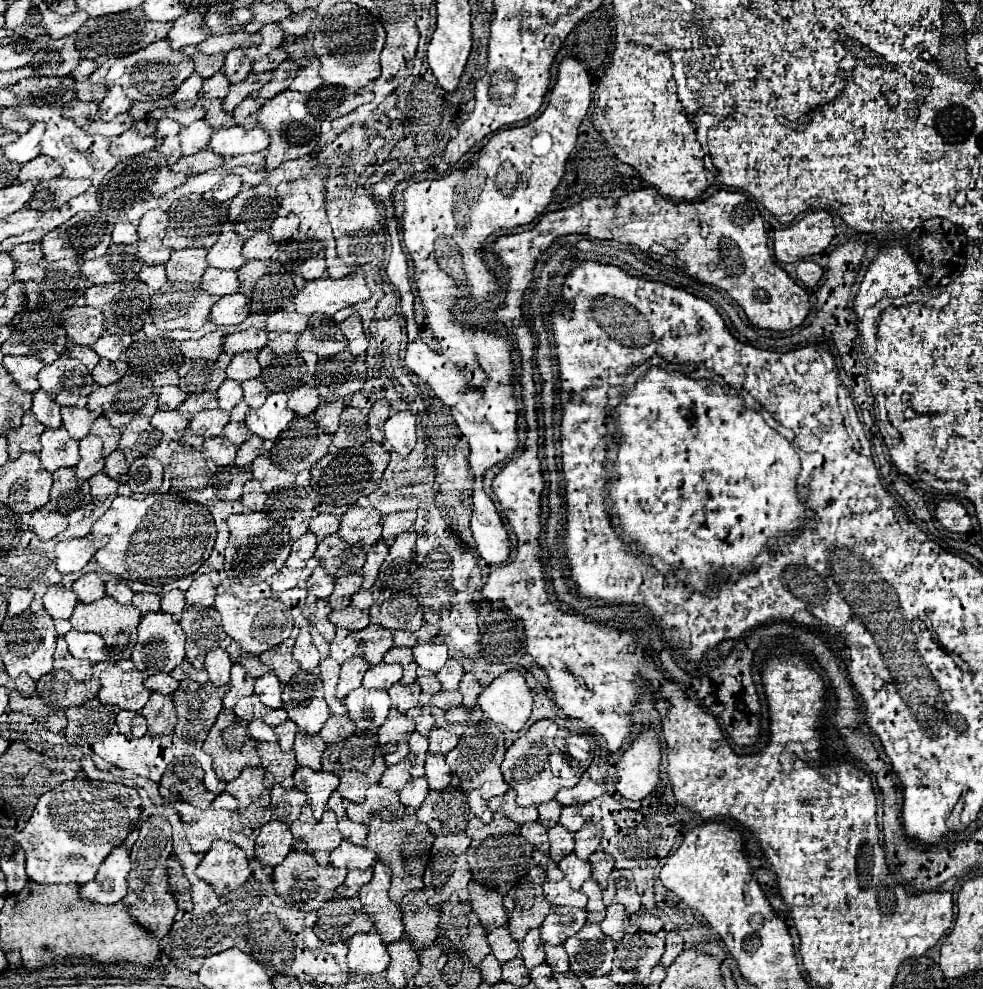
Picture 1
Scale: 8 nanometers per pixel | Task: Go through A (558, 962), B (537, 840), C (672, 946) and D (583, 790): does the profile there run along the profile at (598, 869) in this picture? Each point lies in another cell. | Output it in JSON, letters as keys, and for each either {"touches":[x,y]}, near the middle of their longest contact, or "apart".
{"A":"apart","B":"apart","C":"apart","D":"apart"}

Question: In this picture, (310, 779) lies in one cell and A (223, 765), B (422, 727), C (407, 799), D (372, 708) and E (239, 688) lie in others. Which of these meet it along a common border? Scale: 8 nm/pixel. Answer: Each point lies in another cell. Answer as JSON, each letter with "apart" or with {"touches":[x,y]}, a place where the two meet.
{"A":"apart","B":"apart","C":"apart","D":"apart","E":"apart"}

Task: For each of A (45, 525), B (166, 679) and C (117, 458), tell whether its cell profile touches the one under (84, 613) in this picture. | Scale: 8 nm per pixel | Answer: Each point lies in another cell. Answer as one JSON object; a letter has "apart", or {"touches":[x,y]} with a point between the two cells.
{"A":"apart","B":"apart","C":"apart"}

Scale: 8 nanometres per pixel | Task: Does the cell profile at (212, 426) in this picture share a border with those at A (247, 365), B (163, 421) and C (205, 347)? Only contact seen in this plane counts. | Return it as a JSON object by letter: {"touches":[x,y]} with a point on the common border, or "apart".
{"A":"apart","B":{"touches":[188,423]},"C":"apart"}

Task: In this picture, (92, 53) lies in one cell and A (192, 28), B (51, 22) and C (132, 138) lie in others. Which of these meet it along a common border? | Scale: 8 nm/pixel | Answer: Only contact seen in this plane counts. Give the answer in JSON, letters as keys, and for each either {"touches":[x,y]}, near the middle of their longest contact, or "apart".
{"A":{"touches":[169,29]},"B":{"touches":[82,26]},"C":"apart"}

